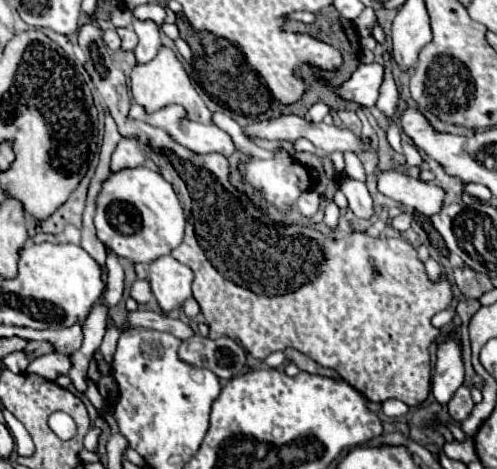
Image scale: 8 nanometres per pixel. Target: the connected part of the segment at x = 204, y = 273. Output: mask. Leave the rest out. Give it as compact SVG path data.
M89 21L79 27L79 47L85 57L85 69L99 91L103 105L115 119L121 137L137 139L141 143L147 157L173 185L185 209L185 239L171 251L171 255L195 273L193 297L199 301L201 313L211 327L209 337L231 337L255 359L265 359L273 351L295 347L319 365L337 371L373 403L399 399L409 407L421 405L429 395L429 345L443 337L443 333L431 325L431 317L447 309L453 301L453 283L449 277L441 275L437 281L431 281L417 249L401 237L369 237L363 231L329 235L299 223L277 227L259 205L241 199L239 191L231 185L229 161L223 155L191 153L171 141L163 129L129 119L131 97L127 93L125 73L111 61L103 31L97 23Z

